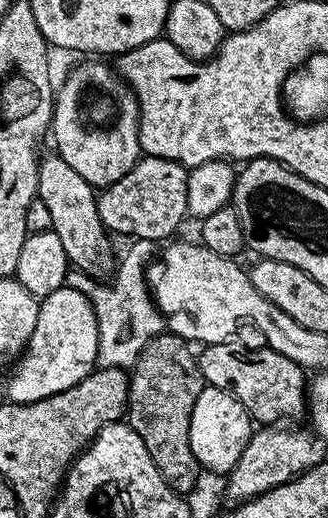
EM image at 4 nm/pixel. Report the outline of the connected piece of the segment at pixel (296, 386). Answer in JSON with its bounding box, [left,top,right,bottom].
[197,342,307,426]

